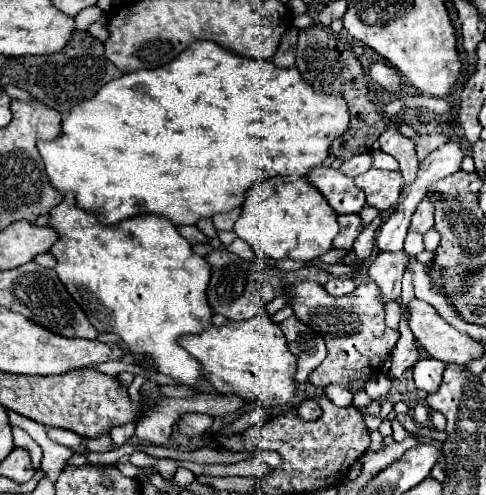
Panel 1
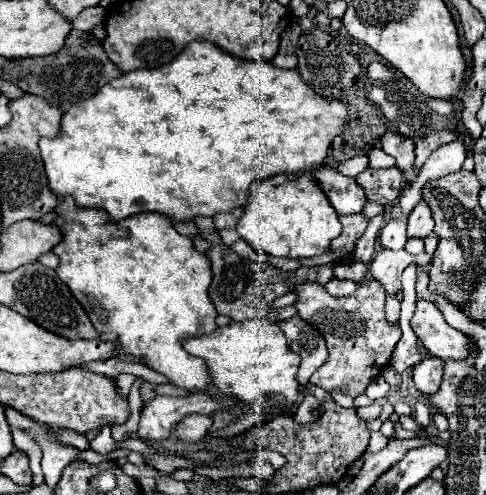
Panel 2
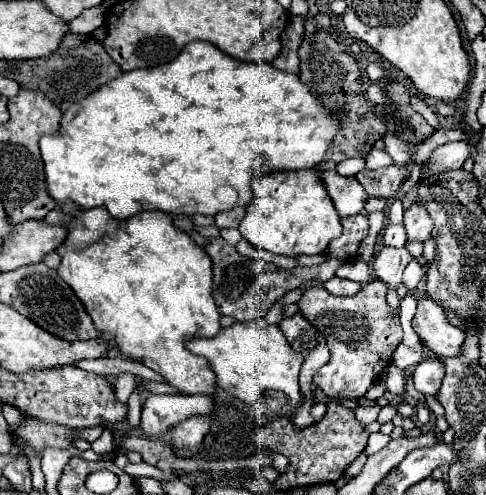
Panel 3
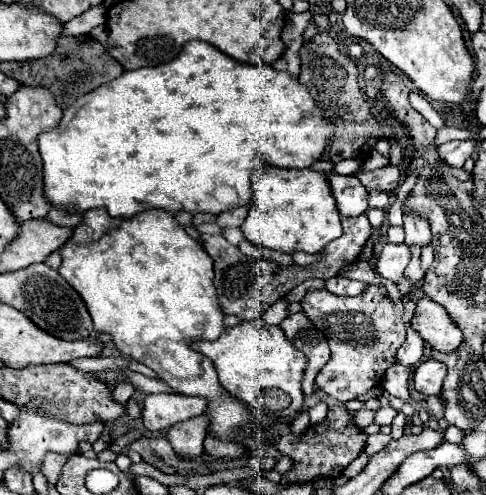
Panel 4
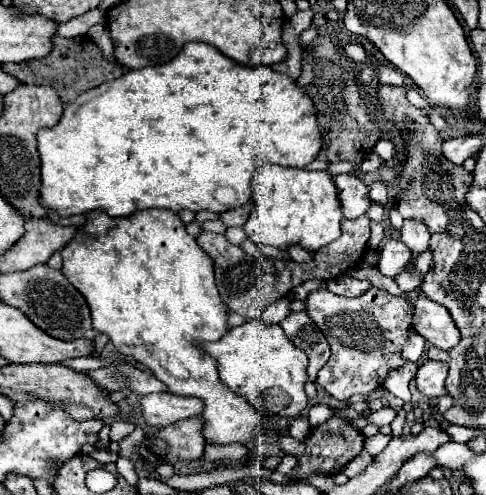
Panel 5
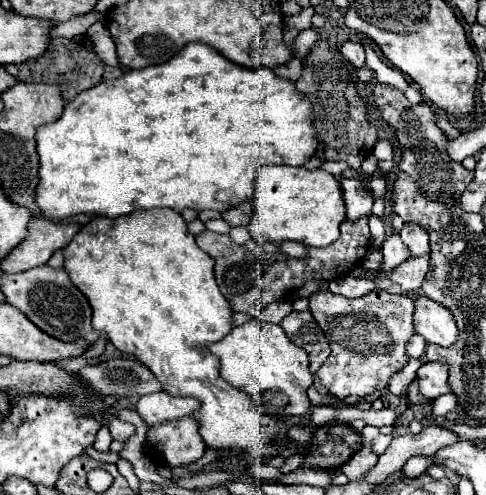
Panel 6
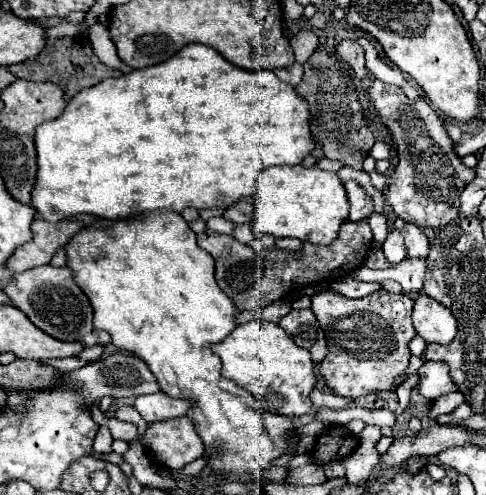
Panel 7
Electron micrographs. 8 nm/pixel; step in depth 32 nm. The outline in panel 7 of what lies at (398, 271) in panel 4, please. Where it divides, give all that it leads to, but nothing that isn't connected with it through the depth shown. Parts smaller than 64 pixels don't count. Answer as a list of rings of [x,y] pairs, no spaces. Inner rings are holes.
[[[392,228],[388,232],[388,236],[386,236],[384,244],[382,244],[382,250],[384,250],[388,262],[392,262],[392,264],[398,264],[398,262],[402,262],[406,258],[404,238],[402,238],[402,234],[400,234],[398,228]]]

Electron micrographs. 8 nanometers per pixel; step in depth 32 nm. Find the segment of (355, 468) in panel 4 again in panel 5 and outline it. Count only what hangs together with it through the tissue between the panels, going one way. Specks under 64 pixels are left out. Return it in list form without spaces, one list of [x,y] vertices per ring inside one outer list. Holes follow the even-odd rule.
[[[362,450],[356,458],[352,458],[352,460],[342,468],[342,472],[344,472],[348,478],[356,478],[360,472],[366,470],[368,464],[372,464],[372,460],[374,460],[374,456],[368,454],[368,450]]]

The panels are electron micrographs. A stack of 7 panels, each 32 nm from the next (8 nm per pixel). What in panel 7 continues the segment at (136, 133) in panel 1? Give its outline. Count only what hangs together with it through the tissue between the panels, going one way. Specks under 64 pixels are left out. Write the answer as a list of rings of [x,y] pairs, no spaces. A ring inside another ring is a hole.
[[[188,44],[162,64],[132,70],[128,74],[122,74],[120,78],[108,78],[100,84],[80,90],[66,104],[64,112],[58,118],[48,120],[36,128],[34,144],[36,144],[38,170],[36,170],[36,184],[32,190],[32,208],[46,222],[68,220],[78,214],[94,214],[94,216],[108,218],[108,220],[120,220],[120,218],[136,218],[136,216],[152,212],[152,210],[172,210],[172,212],[180,214],[188,206],[196,208],[196,210],[214,208],[214,206],[228,208],[230,204],[238,202],[240,198],[254,194],[258,174],[264,168],[294,166],[294,164],[302,162],[302,158],[314,148],[308,118],[310,118],[308,104],[304,104],[304,100],[300,100],[300,96],[296,96],[294,88],[290,84],[282,82],[272,70],[260,70],[260,72],[242,70],[242,68],[236,68],[234,64],[230,64],[228,60],[224,60],[214,48],[210,48],[206,44]]]

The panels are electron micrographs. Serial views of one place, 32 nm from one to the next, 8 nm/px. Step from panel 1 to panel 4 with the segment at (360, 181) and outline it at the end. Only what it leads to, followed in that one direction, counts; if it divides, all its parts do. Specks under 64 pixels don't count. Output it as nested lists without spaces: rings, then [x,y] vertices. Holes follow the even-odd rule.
[[[384,166],[384,168],[372,170],[372,172],[358,172],[356,176],[362,180],[362,184],[368,190],[382,188],[386,192],[392,192],[392,190],[398,188],[402,174],[400,174],[400,168],[396,168],[396,166]]]

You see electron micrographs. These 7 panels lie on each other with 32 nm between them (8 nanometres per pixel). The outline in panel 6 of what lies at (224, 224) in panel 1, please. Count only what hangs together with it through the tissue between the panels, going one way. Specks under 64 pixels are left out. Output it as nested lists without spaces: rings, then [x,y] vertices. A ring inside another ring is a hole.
[[[248,198],[248,200],[244,200],[242,204],[228,208],[228,210],[222,214],[222,218],[224,218],[228,224],[232,224],[232,226],[242,226],[242,224],[248,224],[248,222],[252,220],[252,208],[254,208],[254,200]]]

